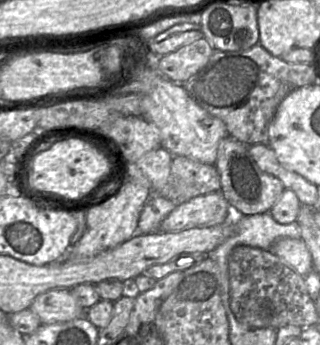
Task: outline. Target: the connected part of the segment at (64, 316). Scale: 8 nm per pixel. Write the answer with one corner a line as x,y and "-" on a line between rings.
56,288
39,294
29,307
42,324
68,322
85,315
70,289

